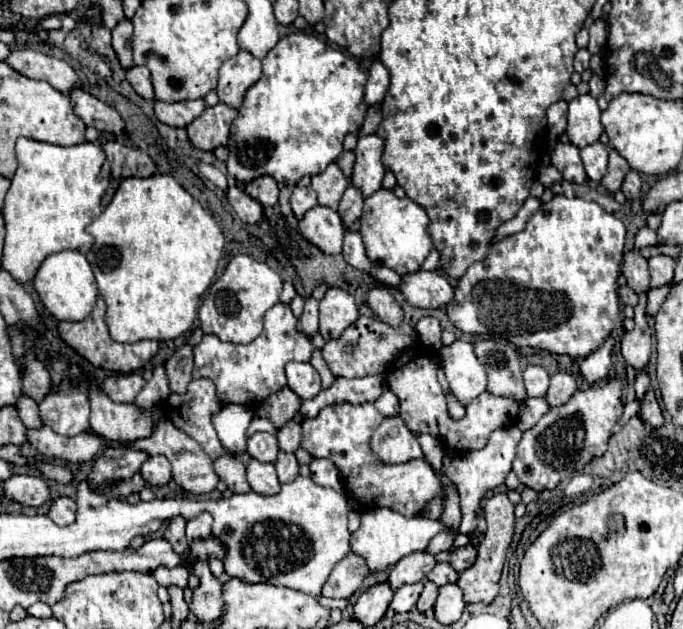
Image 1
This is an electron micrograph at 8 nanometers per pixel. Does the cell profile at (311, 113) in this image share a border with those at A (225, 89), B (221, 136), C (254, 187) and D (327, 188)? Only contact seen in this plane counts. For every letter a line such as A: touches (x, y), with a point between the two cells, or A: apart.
A: touches (252, 84)
B: touches (230, 127)
C: touches (261, 176)
D: touches (324, 169)

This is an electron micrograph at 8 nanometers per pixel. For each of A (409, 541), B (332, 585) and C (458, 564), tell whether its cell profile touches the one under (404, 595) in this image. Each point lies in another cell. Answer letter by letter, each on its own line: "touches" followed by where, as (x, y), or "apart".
A: apart
B: apart
C: apart

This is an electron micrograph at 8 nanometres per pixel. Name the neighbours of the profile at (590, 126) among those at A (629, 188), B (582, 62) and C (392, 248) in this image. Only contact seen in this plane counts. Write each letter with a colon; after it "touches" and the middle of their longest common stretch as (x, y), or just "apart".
A: apart
B: apart
C: apart

